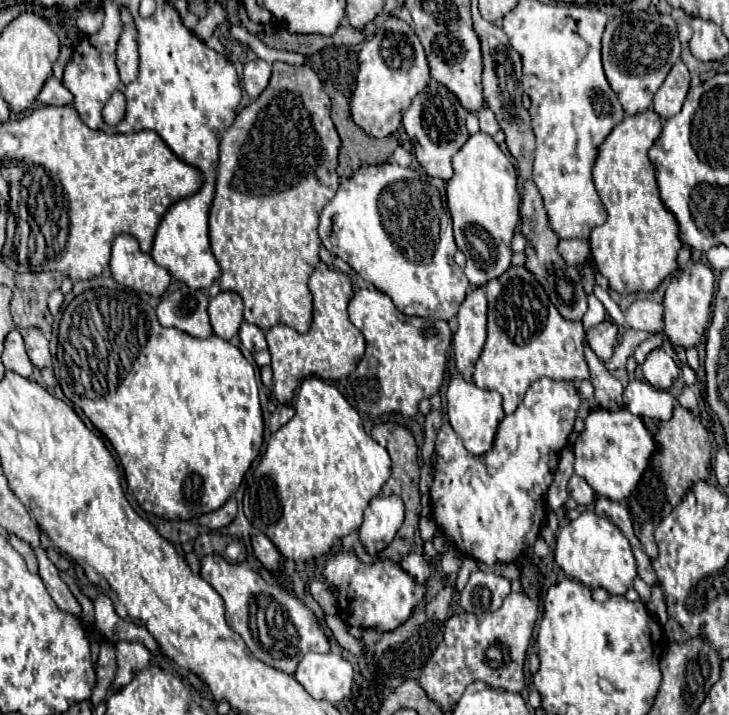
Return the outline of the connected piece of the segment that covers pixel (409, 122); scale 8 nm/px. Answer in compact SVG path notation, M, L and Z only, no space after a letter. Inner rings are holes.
M431 79L425 91L421 91L411 101L411 105L401 111L401 123L407 137L413 143L415 159L427 171L427 175L439 177L443 181L449 181L453 177L451 157L461 149L461 145L469 137L467 127L465 127L467 113L469 111L465 111L461 103L457 103L457 97L447 87L441 87L441 83L437 83L435 79ZM431 125L433 125L433 133L431 133Z

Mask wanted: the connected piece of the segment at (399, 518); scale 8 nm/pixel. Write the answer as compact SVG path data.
M377 495L365 509L363 525L359 527L361 543L371 555L377 553L377 545L389 545L403 525L403 499L399 495Z

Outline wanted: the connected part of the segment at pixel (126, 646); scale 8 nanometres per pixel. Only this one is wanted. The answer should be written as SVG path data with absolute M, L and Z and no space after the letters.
M119 641L115 643L117 651L117 675L113 681L113 687L123 687L133 679L133 675L147 667L151 661L151 653L145 645L141 643L131 643L131 641Z

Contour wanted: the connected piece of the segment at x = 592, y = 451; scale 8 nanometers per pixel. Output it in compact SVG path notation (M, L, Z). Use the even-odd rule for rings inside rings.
M597 409L585 417L585 431L575 441L575 473L583 477L597 495L621 501L635 489L653 449L651 433L639 417L631 415L627 409Z

